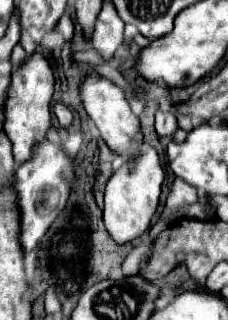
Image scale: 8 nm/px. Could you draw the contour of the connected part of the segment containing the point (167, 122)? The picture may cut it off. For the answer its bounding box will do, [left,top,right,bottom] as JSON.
[155,110,177,138]

